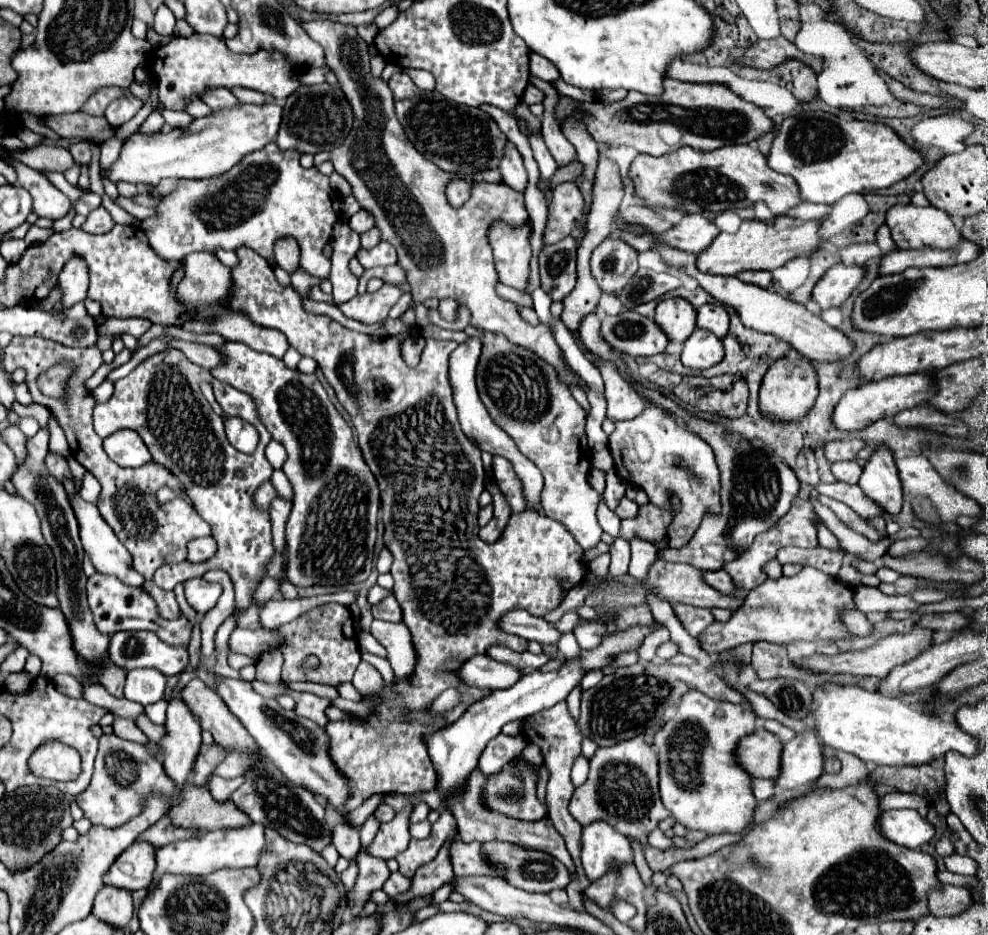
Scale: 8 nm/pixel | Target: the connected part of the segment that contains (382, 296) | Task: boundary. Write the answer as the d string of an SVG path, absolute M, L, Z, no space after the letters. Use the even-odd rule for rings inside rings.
M384 283L376 293L364 293L364 295L356 295L354 299L340 303L338 309L348 315L354 317L362 323L378 323L382 319L388 317L390 307L402 297L402 287L394 285L394 283ZM392 287L396 287L398 293L392 293Z

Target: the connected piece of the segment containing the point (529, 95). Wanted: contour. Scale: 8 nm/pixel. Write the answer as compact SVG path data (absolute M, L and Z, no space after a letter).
M528 85L526 91L524 91L524 101L528 105L534 105L534 103L542 103L544 101L544 93L540 89L536 89L534 85Z

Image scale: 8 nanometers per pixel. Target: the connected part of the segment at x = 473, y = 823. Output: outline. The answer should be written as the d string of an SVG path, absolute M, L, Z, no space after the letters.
M474 769L468 777L468 783L466 783L466 793L462 799L454 799L454 801L444 801L438 791L428 791L424 795L420 795L418 799L420 801L426 801L430 807L438 803L438 807L450 807L456 821L460 823L460 839L464 843L472 843L472 841L480 841L480 843L488 843L488 841L508 841L508 843L516 843L520 847L526 847L526 849L536 849L536 851L546 851L550 855L554 855L558 861L562 861L568 871L574 875L574 863L568 855L568 849L564 847L564 839L560 839L560 835L556 835L556 829L552 827L552 821L548 817L540 819L540 821L522 821L522 819L512 819L504 813L496 813L492 809L488 809L484 805L484 781L486 777Z

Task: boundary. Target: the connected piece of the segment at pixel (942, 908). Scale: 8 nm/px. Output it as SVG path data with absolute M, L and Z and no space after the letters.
M946 884L942 885L942 889L928 893L928 905L932 915L956 915L966 911L968 905L972 905L972 897L966 889Z

